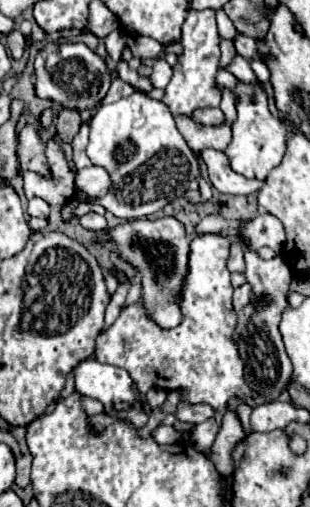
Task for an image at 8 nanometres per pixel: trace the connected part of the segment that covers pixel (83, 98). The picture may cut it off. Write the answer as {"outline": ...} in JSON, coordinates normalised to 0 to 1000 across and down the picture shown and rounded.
{"outline":[[[177,81],[152,85],[119,105],[113,152],[119,152],[113,160],[119,191],[184,199],[203,211],[242,211],[242,215],[281,215],[313,207],[358,168],[352,132],[274,85],[177,85]]]}

